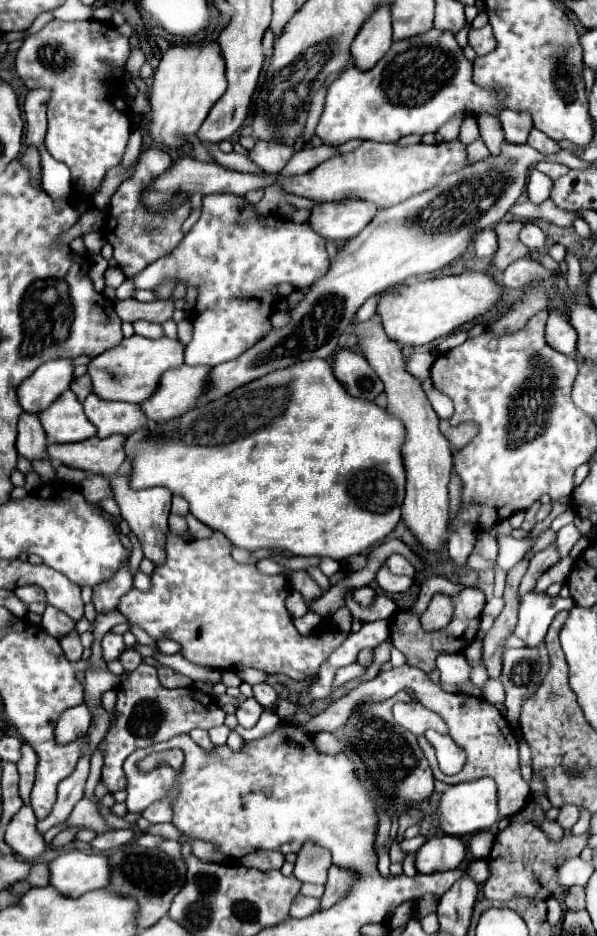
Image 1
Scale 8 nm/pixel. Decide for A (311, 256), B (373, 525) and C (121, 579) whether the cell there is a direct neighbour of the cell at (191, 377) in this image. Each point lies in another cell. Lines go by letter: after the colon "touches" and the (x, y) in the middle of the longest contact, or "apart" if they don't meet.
A: touches (196, 365)
B: touches (173, 417)
C: apart

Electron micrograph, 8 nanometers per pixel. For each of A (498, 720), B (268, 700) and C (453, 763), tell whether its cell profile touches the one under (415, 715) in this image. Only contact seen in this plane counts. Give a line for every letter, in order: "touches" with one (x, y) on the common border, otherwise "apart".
A: touches (435, 712)
B: apart
C: touches (437, 732)

